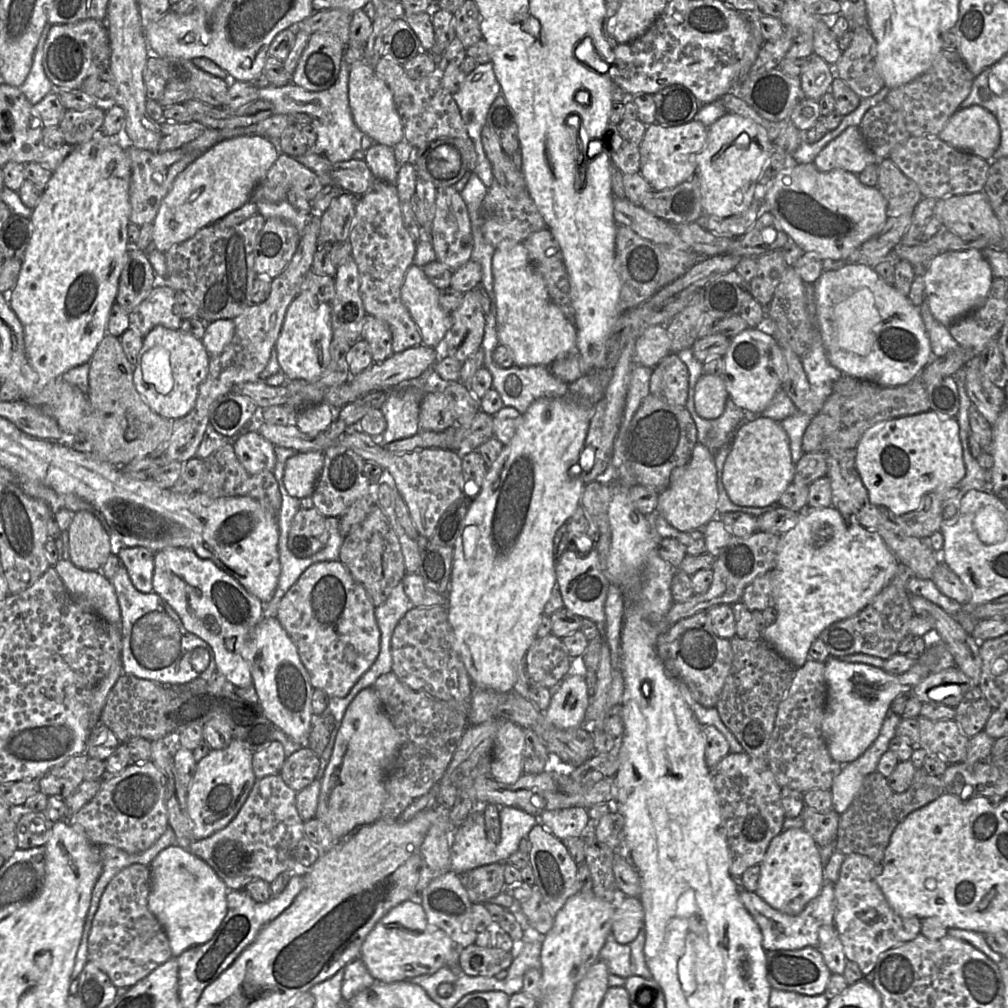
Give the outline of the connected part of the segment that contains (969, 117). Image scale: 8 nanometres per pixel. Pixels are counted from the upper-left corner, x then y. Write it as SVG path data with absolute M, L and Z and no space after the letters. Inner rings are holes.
M972 105L956 111L938 137L953 148L992 161L1001 131L997 118L985 108Z

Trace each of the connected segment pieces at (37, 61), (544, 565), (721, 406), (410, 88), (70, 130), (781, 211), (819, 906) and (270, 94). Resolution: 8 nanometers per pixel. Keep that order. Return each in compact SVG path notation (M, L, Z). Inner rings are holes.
M49 23L46 24L40 39L37 43L34 55L32 66L28 76L26 77L24 83L19 87L19 90L25 95L27 100L32 104L38 103L44 98L48 93L55 93L58 95L58 92L63 90L63 88L55 87L45 75L42 58L45 41L49 35L52 25Z
M571 396L566 398L542 397L535 400L521 416L521 422L510 443L503 446L497 459L487 469L479 494L473 500L470 500L466 516L461 526L461 533L459 531L459 535L454 544L446 609L448 622L453 634L453 648L463 662L470 680L475 686L487 688L499 693L513 691L517 679L518 666L536 639L537 629L543 615L545 604L550 598L552 589L556 586L556 561L553 557L553 539L559 527L574 514L576 508L580 504L581 495L586 485L581 477L571 477L568 470L573 464L578 463L579 461L580 452L585 446L585 439L591 417L591 405L577 402L573 400ZM470 525L478 527L479 537L473 558L467 559L464 555L462 532Z
M703 374L695 385L695 409L705 419L717 419L725 410L729 393L723 376Z
M381 57L375 66L377 76L390 88L398 115L400 117L404 139L414 148L423 147L426 143L440 138L451 138L466 154L467 170L475 171L477 155L460 110L449 93L441 84L440 75L433 74L421 79L411 79L405 72L403 65L392 59Z
M97 106L84 111L66 110L58 126L65 143L79 145L89 141L101 129L104 117L105 112Z
M798 163L781 171L766 188L764 209L780 222L788 237L805 252L816 252L825 263L844 261L884 226L887 202L881 192L862 184L858 175L835 169L820 171L814 163Z
M825 881L819 894L812 899L801 913L795 916L784 914L768 905L756 892L744 891L739 894L745 909L753 917L762 934L762 946L767 951L799 950L818 946L818 933L824 925L834 925L835 896L834 884Z
M343 55L343 61L340 67L340 73L339 76L336 80L336 82L327 90L324 91L320 91L320 92L313 92L313 91L308 91L300 86L295 85L294 83L290 82L289 84L287 84L286 86L283 87L275 87L273 85L269 85L266 88L263 89L259 89L258 91L258 95L259 95L259 99L260 100L266 100L269 101L270 103L272 103L273 107L274 107L274 114L285 114L288 116L294 116L298 113L305 113L307 115L309 115L312 118L312 122L311 122L311 126L315 129L316 133L317 133L317 141L316 144L313 148L309 148L310 151L324 156L326 157L331 163L333 164L337 164L339 162L345 162L345 161L350 161L353 159L354 153L361 150L361 145L362 145L362 137L363 137L363 133L362 131L359 129L359 127L355 124L353 117L352 117L352 113L351 113L351 109L350 109L350 105L349 105L349 78L350 78L350 71L351 71L351 65L349 65L345 60L344 60L344 55Z

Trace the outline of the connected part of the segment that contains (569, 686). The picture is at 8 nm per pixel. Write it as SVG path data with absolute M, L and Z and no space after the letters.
M580 668L567 675L551 695L546 719L559 729L583 726L590 702L587 685Z

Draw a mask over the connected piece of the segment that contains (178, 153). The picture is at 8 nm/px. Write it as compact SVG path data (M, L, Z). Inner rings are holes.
M133 146L125 150L131 162L131 179L129 199L131 212L129 221L142 227L153 223L161 202L169 192L176 177L182 173L194 160L190 154L185 153L182 148L158 153L141 150Z

